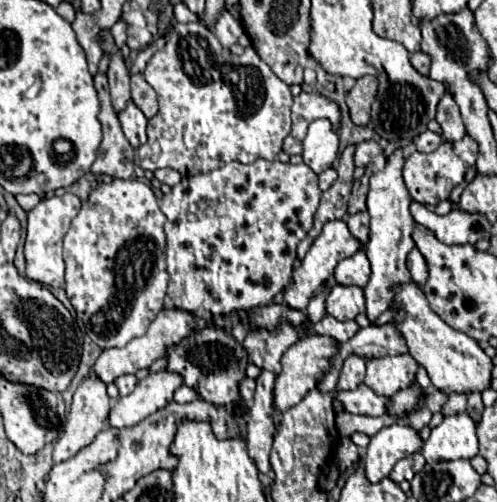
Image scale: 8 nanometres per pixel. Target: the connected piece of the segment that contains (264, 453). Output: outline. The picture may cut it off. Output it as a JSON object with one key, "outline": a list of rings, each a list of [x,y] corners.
{"outline":[[[264,370],[258,376],[254,406],[248,412],[248,452],[256,460],[256,466],[262,474],[270,474],[270,448],[272,436],[276,432],[276,408],[272,408],[272,388],[276,386],[276,376]]]}

